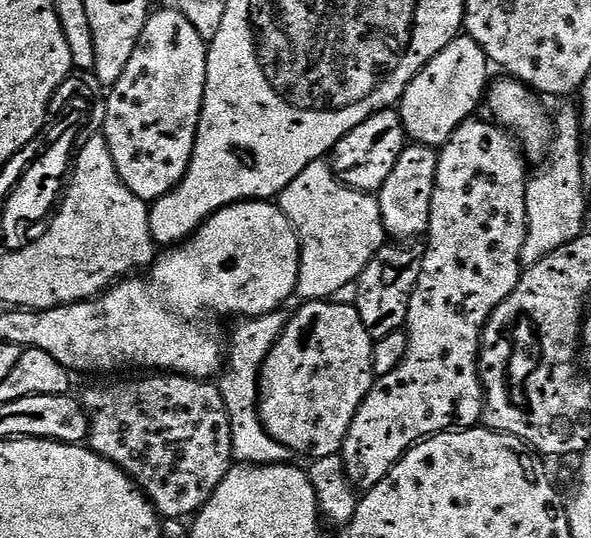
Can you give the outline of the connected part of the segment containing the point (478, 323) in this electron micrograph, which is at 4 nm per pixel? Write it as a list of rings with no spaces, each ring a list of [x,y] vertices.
[[[474,116],[469,121],[462,122],[460,128],[445,141],[444,146],[440,147],[439,150],[437,179],[433,185],[429,228],[427,231],[429,247],[426,248],[425,254],[423,250],[420,255],[421,271],[417,277],[415,288],[411,292],[409,311],[405,317],[403,327],[405,333],[409,336],[407,356],[403,356],[399,368],[395,368],[395,372],[387,372],[387,376],[377,378],[374,381],[372,388],[369,389],[369,395],[366,396],[359,408],[359,412],[355,412],[355,420],[351,420],[349,434],[345,438],[343,445],[341,445],[340,455],[345,459],[347,476],[353,481],[353,485],[357,487],[358,491],[361,492],[370,490],[372,486],[379,484],[379,480],[383,480],[383,476],[387,476],[387,472],[391,472],[393,465],[418,442],[435,434],[444,434],[454,428],[476,427],[483,418],[485,392],[481,388],[481,367],[479,365],[481,333],[485,331],[485,326],[489,323],[489,317],[493,315],[495,308],[499,308],[499,304],[503,304],[503,300],[507,300],[507,296],[516,288],[517,282],[521,279],[523,273],[521,249],[527,233],[525,228],[525,221],[527,220],[527,212],[525,211],[527,173],[525,174],[525,166],[527,167],[527,162],[523,157],[523,151],[517,139],[508,130],[494,124],[492,121],[480,122],[479,119],[480,117]]]

